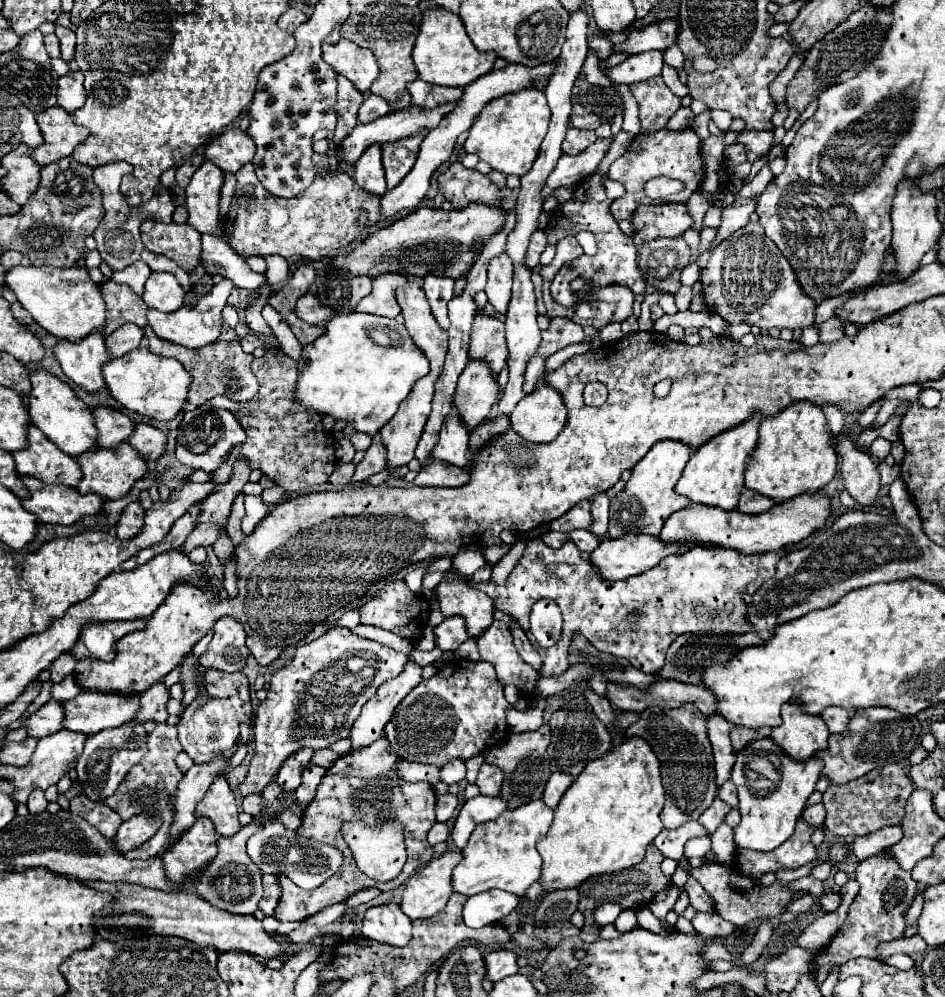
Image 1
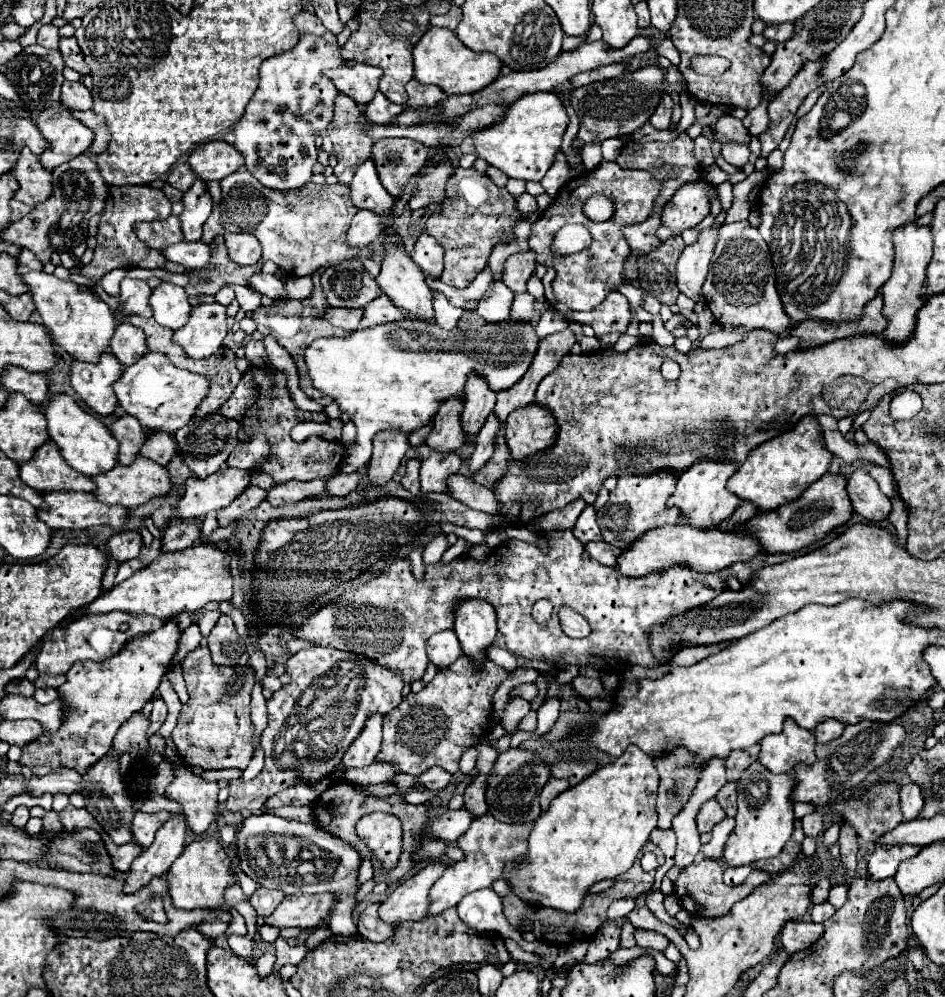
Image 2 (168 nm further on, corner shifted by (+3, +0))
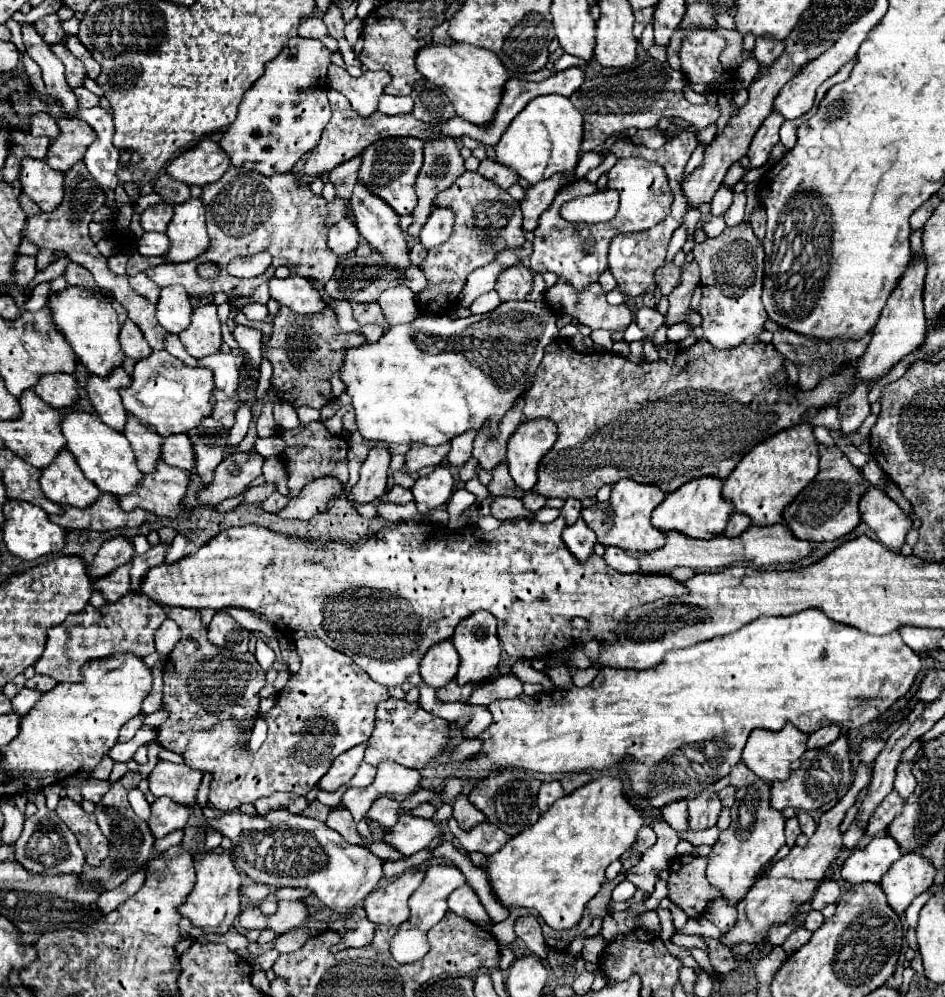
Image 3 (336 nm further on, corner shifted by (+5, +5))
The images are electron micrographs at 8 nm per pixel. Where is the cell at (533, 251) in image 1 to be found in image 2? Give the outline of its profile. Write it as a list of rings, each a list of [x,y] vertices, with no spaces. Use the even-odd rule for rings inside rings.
[[[530,250],[512,254],[504,264],[502,282],[516,294],[526,292],[526,282],[532,276],[534,268],[536,268],[536,256]]]

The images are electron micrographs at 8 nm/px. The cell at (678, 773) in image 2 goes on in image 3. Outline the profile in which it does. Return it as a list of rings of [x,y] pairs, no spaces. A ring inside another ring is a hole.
[[[656,817],[652,821],[652,829],[658,835],[658,841],[652,849],[648,849],[642,859],[626,873],[626,879],[632,881],[640,891],[644,891],[646,897],[650,897],[654,893],[656,881],[660,879],[660,871],[670,867],[670,861],[676,857],[676,849],[674,849],[674,829],[670,825],[666,825],[666,821],[662,817]]]

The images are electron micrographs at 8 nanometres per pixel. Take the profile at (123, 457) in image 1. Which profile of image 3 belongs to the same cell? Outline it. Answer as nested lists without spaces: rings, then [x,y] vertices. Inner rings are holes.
[[[158,461],[154,473],[146,473],[138,483],[134,493],[118,497],[118,503],[124,511],[144,509],[162,517],[180,517],[188,515],[182,509],[182,497],[186,493],[188,473],[170,467],[164,461]]]

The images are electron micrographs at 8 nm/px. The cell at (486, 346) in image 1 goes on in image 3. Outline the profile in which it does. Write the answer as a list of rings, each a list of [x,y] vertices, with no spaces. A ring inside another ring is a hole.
[[[470,431],[470,433],[462,433],[458,437],[454,437],[452,441],[452,449],[448,453],[448,465],[464,465],[470,457],[472,457],[472,443],[474,443],[474,437],[478,433]]]

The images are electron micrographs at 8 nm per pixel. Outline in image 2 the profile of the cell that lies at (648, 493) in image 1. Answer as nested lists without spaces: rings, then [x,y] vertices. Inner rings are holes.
[[[658,472],[658,474],[650,474],[650,476],[630,476],[630,474],[620,476],[618,478],[618,488],[614,490],[616,500],[612,500],[612,494],[610,494],[608,504],[602,510],[598,510],[598,526],[602,530],[604,542],[616,544],[618,550],[628,550],[644,532],[666,526],[666,524],[678,524],[680,522],[680,512],[676,508],[666,506],[666,500],[672,496],[674,486],[676,486],[676,478],[668,472]]]

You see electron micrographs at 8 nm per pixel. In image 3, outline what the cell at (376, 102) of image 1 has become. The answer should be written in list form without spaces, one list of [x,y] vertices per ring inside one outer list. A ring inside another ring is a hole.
[[[382,95],[378,101],[378,111],[384,115],[404,115],[410,113],[414,107],[412,97],[394,97],[394,95]]]

